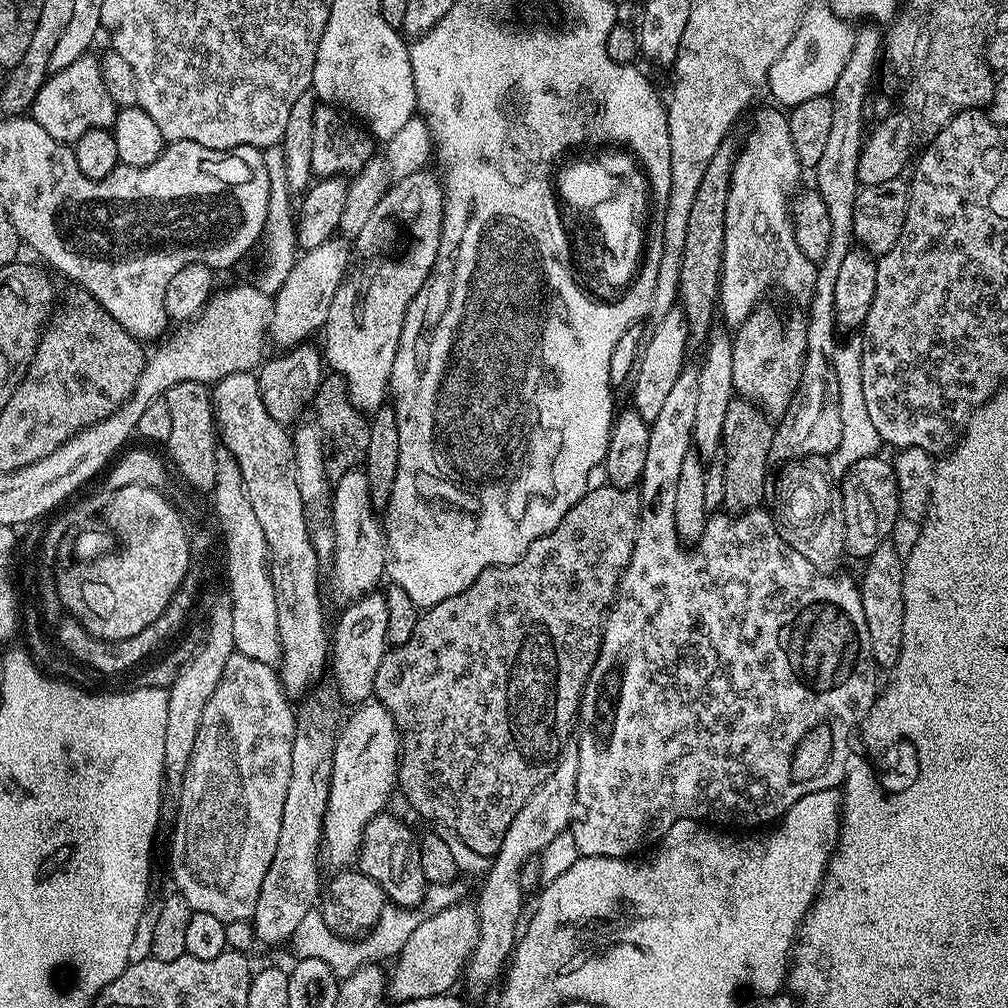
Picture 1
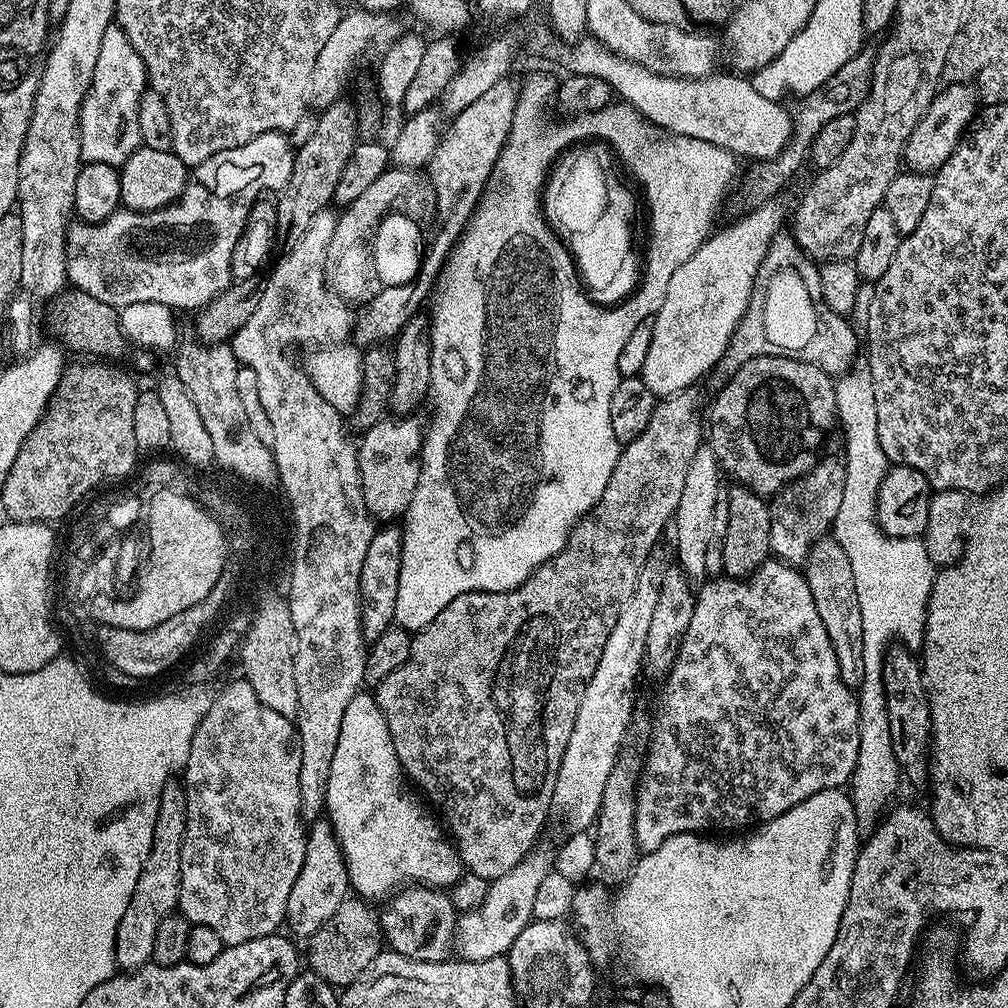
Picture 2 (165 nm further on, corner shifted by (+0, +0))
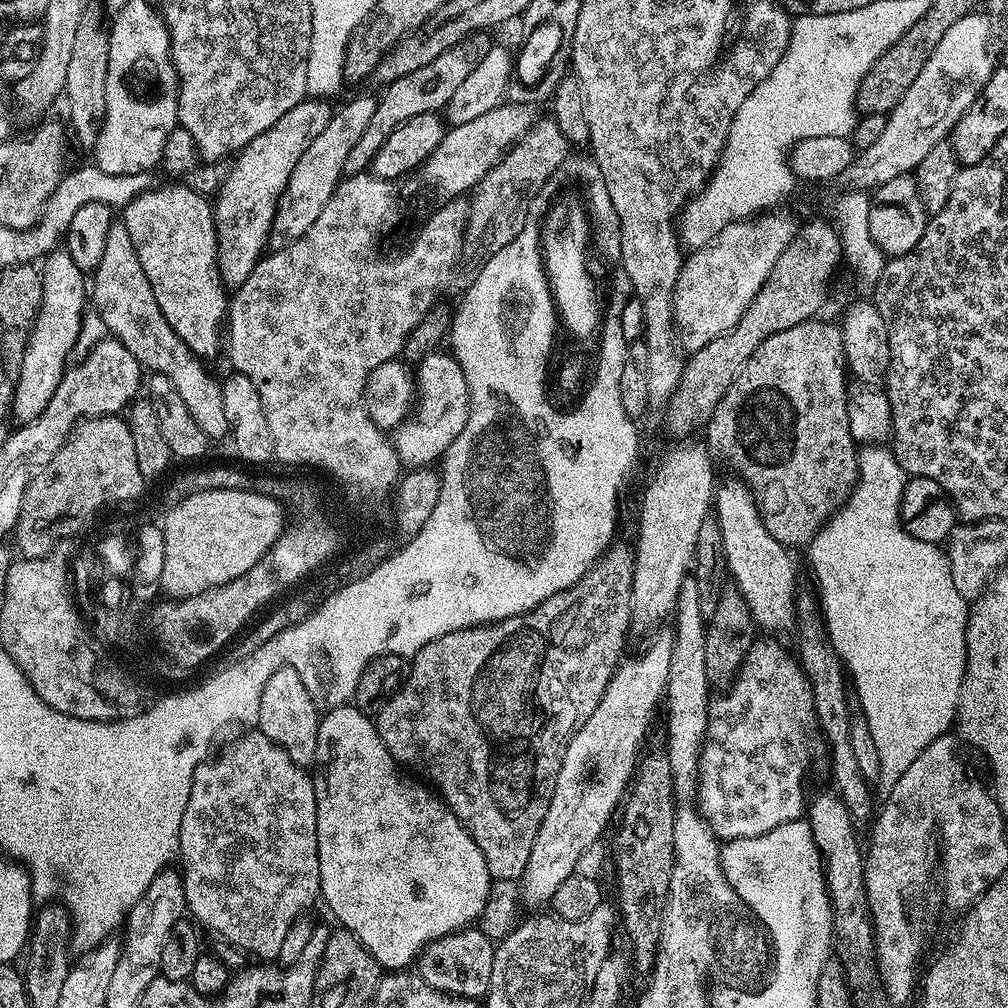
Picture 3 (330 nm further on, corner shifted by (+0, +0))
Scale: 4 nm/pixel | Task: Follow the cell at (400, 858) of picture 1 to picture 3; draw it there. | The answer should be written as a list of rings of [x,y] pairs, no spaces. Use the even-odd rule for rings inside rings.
[[[469,926],[462,932],[453,932],[426,945],[415,961],[414,968],[426,986],[434,986],[434,990],[467,1000],[480,1000],[488,995],[495,953],[493,941],[488,940],[479,927]]]

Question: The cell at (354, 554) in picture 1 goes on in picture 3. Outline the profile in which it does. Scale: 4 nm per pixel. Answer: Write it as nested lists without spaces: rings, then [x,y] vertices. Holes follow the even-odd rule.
[[[447,351],[429,352],[415,369],[414,379],[418,389],[414,415],[405,420],[390,436],[401,465],[408,470],[435,465],[443,457],[444,451],[452,445],[454,438],[462,434],[470,410],[464,371],[456,357]]]

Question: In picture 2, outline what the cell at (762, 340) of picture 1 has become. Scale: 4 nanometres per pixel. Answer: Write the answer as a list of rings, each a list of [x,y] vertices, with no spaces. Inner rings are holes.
[[[761,358],[746,362],[728,383],[715,393],[716,401],[706,412],[706,444],[714,450],[720,471],[725,477],[733,476],[737,485],[749,488],[758,496],[771,498],[779,488],[791,480],[807,477],[821,455],[820,447],[828,436],[828,427],[837,423],[836,386],[831,375],[804,358]]]

